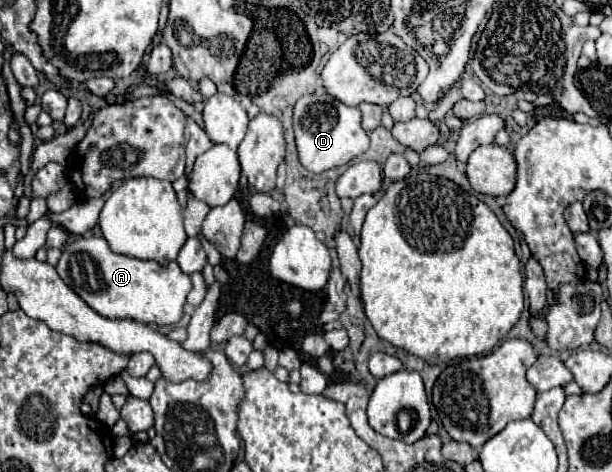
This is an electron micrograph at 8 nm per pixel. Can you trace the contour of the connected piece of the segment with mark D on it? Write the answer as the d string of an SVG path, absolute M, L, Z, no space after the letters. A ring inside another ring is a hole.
M328 93L304 95L294 107L294 133L300 163L310 173L324 173L328 169L350 163L354 157L366 153L370 147L368 133L360 127L360 109L348 107Z

